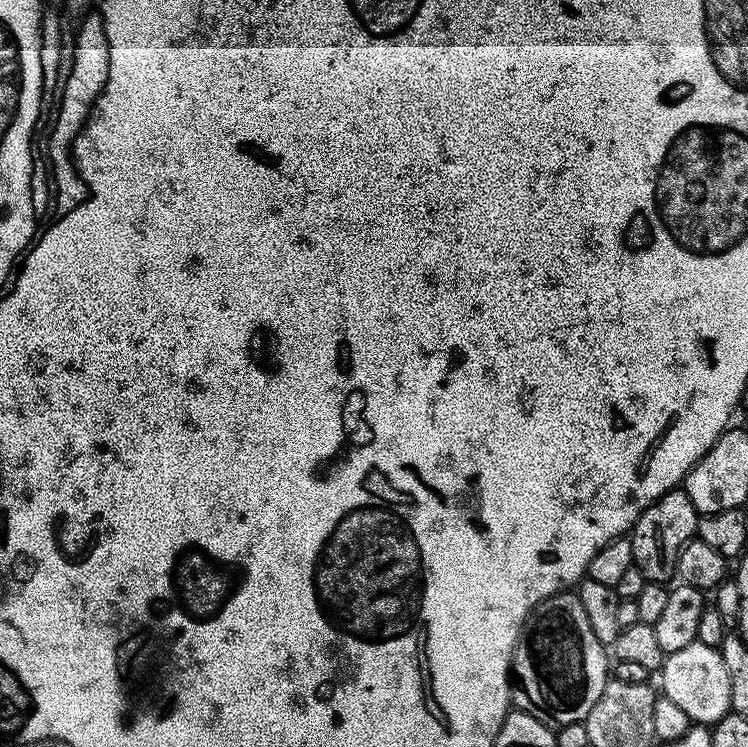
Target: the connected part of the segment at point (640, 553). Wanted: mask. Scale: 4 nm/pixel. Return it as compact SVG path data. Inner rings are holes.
M673 490L662 494L644 512L630 529L634 546L634 567L653 584L668 584L676 576L680 552L696 534L698 513L687 492ZM671 578L671 579L670 579Z

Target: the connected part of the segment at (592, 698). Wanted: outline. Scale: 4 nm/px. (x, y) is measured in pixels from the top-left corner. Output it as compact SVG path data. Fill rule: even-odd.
M575 591L556 592L533 608L525 618L520 640L512 652L510 676L514 681L510 692L511 703L519 711L534 714L538 722L549 726L582 722L590 714L590 710L594 710L594 702L602 698L602 690L610 679L610 656L605 645L594 638L594 630L590 630L590 622L586 618L586 609Z

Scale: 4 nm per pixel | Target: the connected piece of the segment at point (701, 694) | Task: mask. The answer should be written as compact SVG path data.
M697 642L677 652L667 653L662 669L663 676L663 695L687 714L693 725L714 725L727 712L732 711L730 674L726 670L726 662L722 662L719 648L711 648Z

